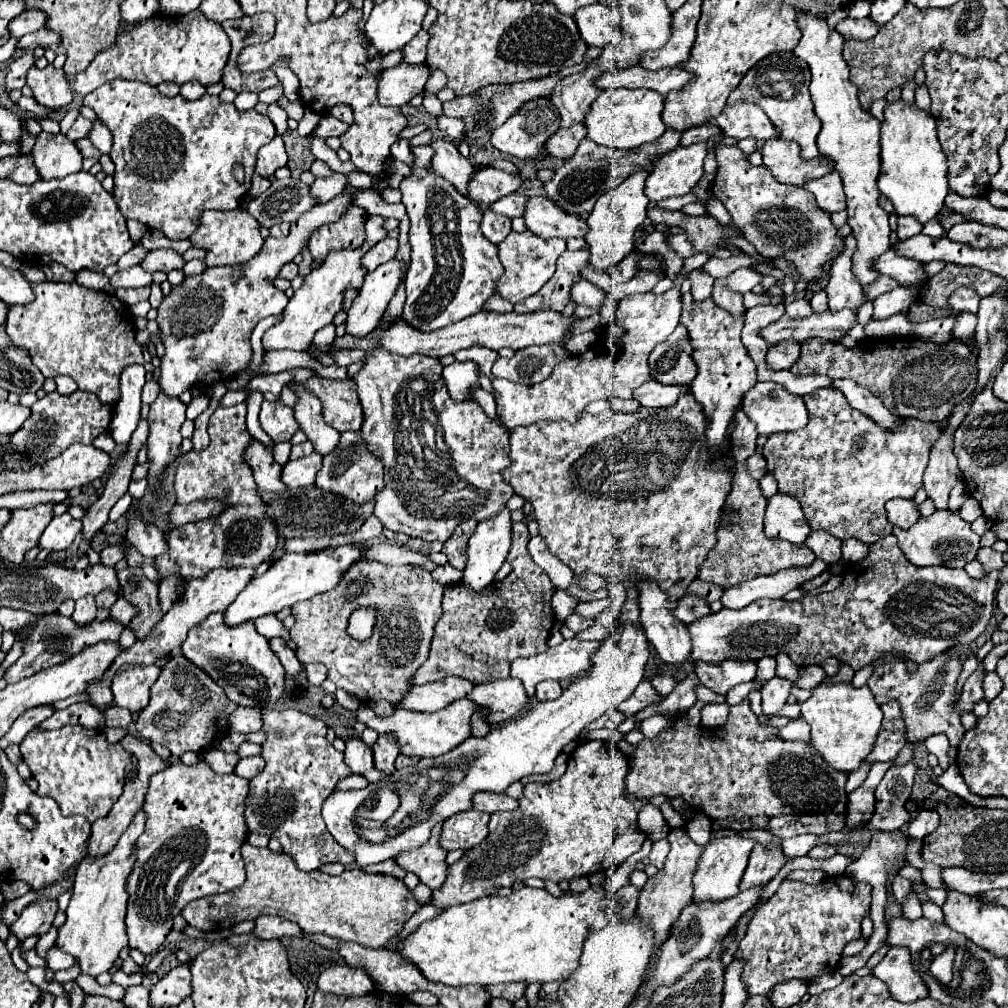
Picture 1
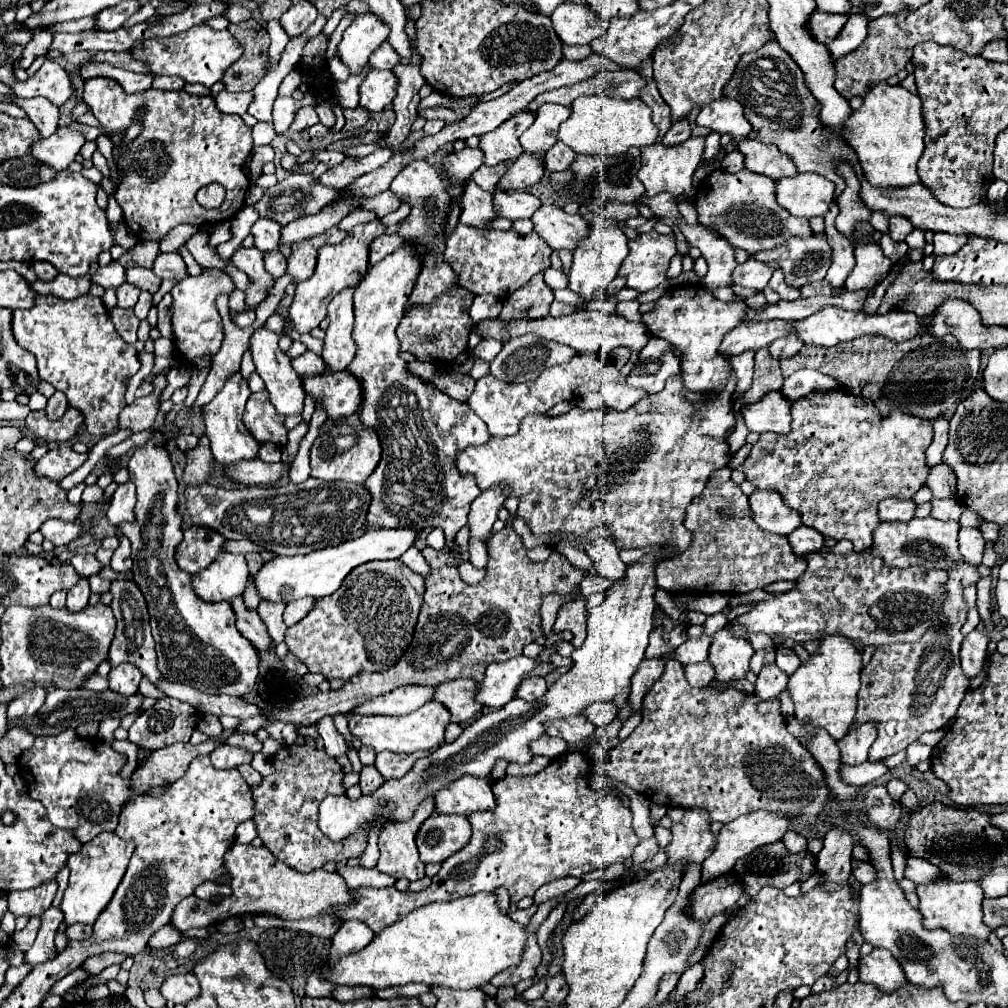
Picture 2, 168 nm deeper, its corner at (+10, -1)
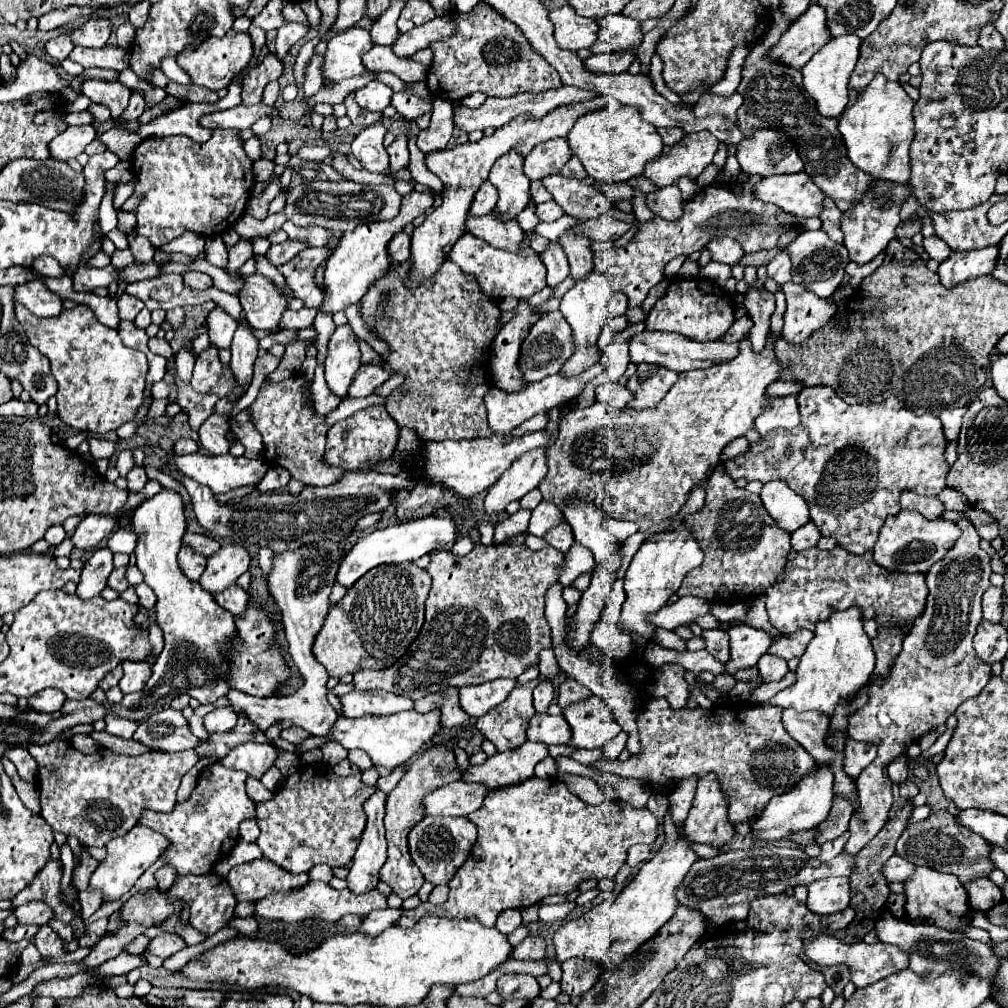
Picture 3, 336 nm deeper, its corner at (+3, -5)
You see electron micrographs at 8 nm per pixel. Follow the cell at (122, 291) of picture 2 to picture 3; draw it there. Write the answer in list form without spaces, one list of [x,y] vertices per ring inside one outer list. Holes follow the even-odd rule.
[[[121,294],[117,300],[117,306],[119,306],[121,320],[135,320],[135,316],[143,310],[143,302],[139,302],[139,298],[129,294]]]

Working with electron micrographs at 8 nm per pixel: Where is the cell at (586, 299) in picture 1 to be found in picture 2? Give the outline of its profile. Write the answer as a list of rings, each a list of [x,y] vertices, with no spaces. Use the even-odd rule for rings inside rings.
[[[548,268],[546,274],[544,274],[544,280],[550,288],[568,288],[568,276],[562,272],[562,270],[554,270],[554,268]]]

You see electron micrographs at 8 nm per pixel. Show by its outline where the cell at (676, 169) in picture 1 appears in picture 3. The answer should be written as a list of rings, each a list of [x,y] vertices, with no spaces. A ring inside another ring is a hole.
[[[703,130],[687,134],[683,142],[677,142],[675,146],[663,146],[661,156],[647,162],[645,174],[661,188],[675,184],[675,180],[681,176],[695,180],[713,162],[717,148],[719,142],[711,132]]]

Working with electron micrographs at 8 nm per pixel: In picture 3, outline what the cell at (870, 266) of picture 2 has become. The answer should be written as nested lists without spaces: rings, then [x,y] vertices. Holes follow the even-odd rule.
[[[875,180],[875,186],[871,186],[871,190],[867,190],[867,192],[863,192],[863,198],[855,206],[851,206],[851,210],[845,210],[841,214],[841,230],[845,234],[843,244],[849,250],[849,258],[853,262],[857,262],[857,264],[871,262],[895,238],[895,228],[901,222],[899,206],[903,206],[903,198],[907,198],[907,194],[911,194],[909,184],[899,186],[897,182]]]

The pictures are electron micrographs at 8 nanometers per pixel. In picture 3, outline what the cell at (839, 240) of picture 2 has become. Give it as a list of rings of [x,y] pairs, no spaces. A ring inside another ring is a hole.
[[[825,198],[825,204],[823,204],[823,212],[819,214],[821,218],[821,228],[829,234],[831,240],[835,242],[843,242],[843,232],[839,230],[839,224],[841,224],[841,210],[835,206],[835,202],[831,202],[831,198]]]

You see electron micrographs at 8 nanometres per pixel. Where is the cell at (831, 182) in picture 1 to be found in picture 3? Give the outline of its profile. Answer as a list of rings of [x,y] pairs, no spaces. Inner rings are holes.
[[[781,174],[761,178],[753,186],[755,198],[779,206],[793,216],[819,216],[823,210],[825,194],[815,186],[815,182],[805,174]]]

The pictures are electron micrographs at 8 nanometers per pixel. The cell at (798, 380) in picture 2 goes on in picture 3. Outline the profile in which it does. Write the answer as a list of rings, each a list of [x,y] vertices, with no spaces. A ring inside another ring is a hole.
[[[775,380],[767,386],[767,394],[769,396],[789,396],[789,394],[799,394],[803,388],[797,382],[783,382],[783,380]]]

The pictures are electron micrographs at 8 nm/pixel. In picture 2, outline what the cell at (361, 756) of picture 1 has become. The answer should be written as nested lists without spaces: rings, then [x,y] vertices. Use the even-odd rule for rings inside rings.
[[[324,716],[322,720],[318,720],[318,732],[320,732],[322,740],[324,740],[324,748],[326,748],[328,756],[332,756],[332,758],[348,756],[350,748],[346,744],[344,736],[336,730],[332,716]]]

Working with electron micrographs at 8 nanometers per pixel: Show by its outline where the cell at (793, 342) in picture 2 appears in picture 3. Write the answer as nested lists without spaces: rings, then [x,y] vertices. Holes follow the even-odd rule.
[[[789,282],[781,290],[787,298],[787,312],[783,316],[783,340],[791,344],[807,340],[817,328],[827,324],[837,314],[837,306],[833,302],[811,294],[805,286]]]

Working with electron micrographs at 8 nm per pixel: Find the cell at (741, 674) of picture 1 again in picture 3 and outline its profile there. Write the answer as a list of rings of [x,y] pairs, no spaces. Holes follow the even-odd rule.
[[[733,626],[729,630],[729,642],[731,642],[731,660],[725,666],[733,674],[741,668],[755,666],[757,660],[773,644],[773,636],[765,630],[757,630],[751,626]]]

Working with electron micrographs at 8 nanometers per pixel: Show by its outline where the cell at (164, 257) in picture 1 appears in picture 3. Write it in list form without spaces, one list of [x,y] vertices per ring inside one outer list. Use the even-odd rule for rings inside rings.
[[[187,272],[183,274],[183,278],[185,278],[185,284],[193,290],[207,290],[211,286],[211,278],[201,272]]]

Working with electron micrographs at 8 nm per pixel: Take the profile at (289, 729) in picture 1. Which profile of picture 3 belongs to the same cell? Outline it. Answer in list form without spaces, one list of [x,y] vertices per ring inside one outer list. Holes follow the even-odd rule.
[[[329,766],[299,768],[275,792],[273,800],[257,804],[255,818],[261,830],[257,846],[267,860],[291,874],[309,872],[315,864],[347,866],[365,830],[363,802],[373,792],[375,788],[363,784],[361,772],[357,772],[357,780],[349,780],[333,774]]]

